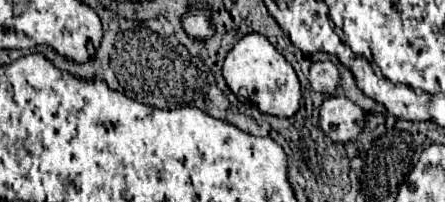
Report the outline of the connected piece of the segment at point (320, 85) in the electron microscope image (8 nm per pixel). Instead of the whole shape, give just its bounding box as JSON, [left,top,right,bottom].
[309,61,339,95]

